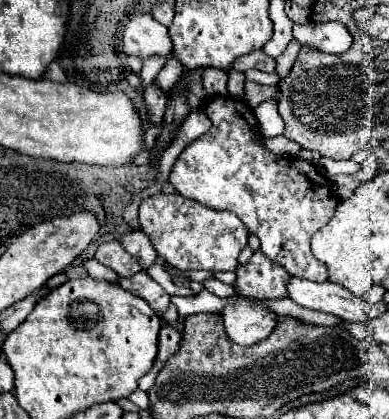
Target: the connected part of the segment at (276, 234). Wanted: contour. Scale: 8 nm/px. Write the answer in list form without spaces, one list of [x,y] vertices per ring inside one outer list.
[[[211,98],[203,106],[205,114],[211,120],[211,128],[201,138],[193,140],[187,150],[179,154],[171,168],[169,182],[173,188],[191,200],[197,200],[205,206],[211,206],[215,210],[229,210],[233,212],[251,234],[255,234],[261,240],[261,250],[271,260],[279,262],[297,278],[307,278],[315,282],[327,280],[327,268],[311,254],[311,236],[315,230],[323,228],[327,220],[331,220],[331,214],[335,212],[335,206],[339,204],[339,198],[331,192],[331,186],[323,174],[309,162],[301,162],[297,158],[285,158],[277,156],[263,146],[255,142],[255,136],[259,134],[259,124],[253,114],[253,110],[245,104],[245,100],[237,98]]]

